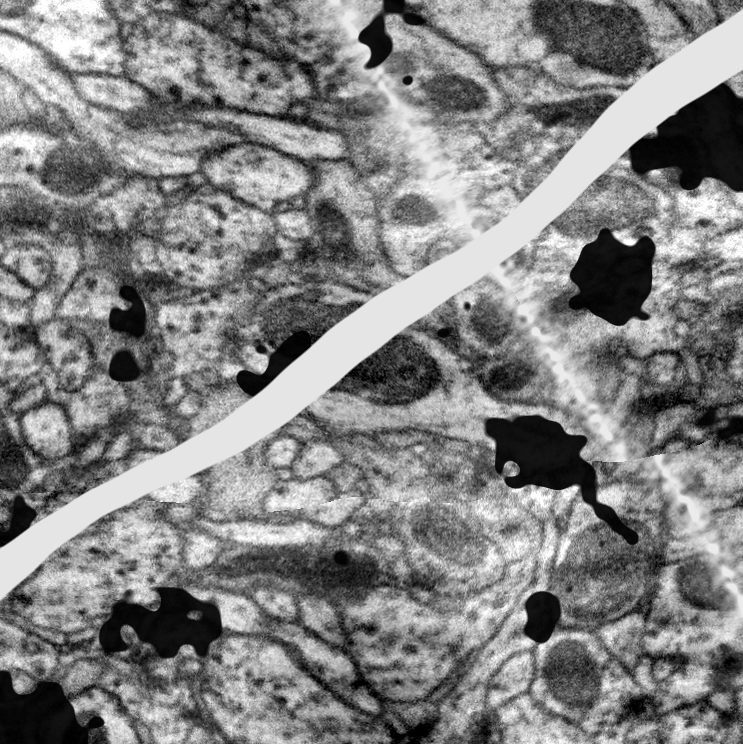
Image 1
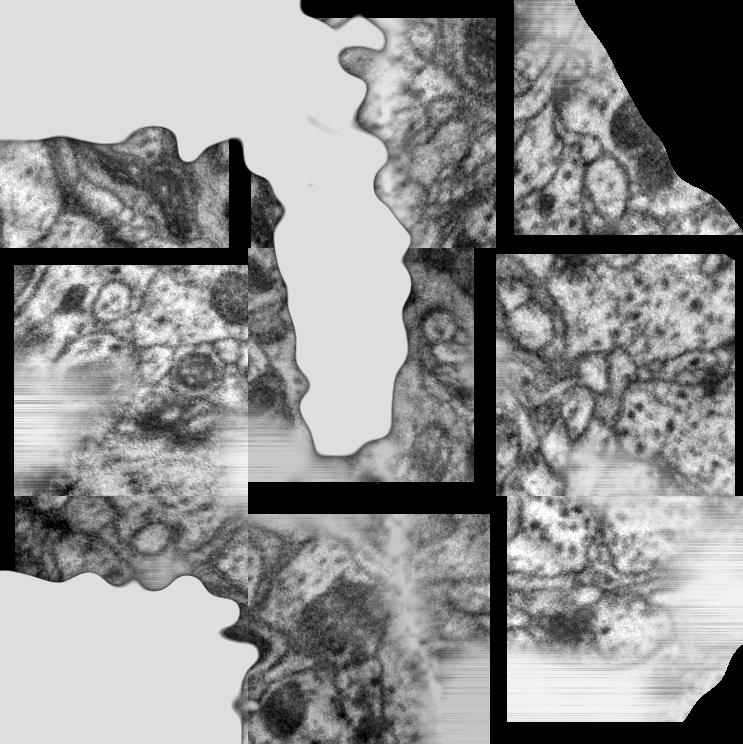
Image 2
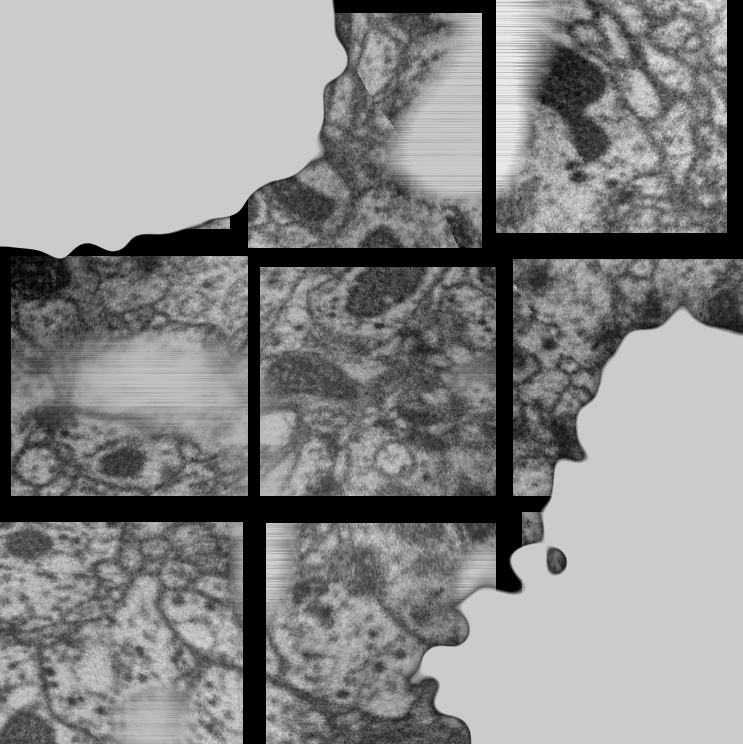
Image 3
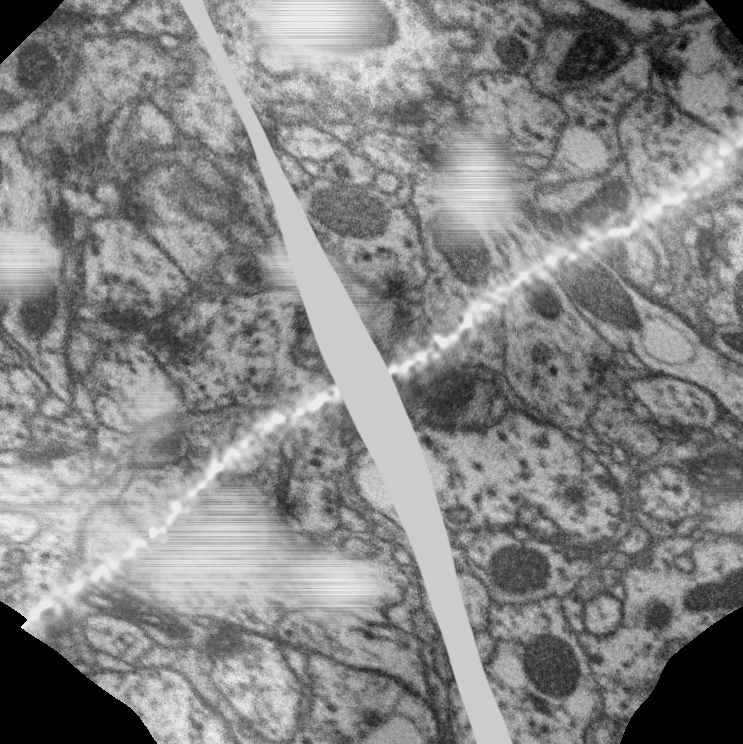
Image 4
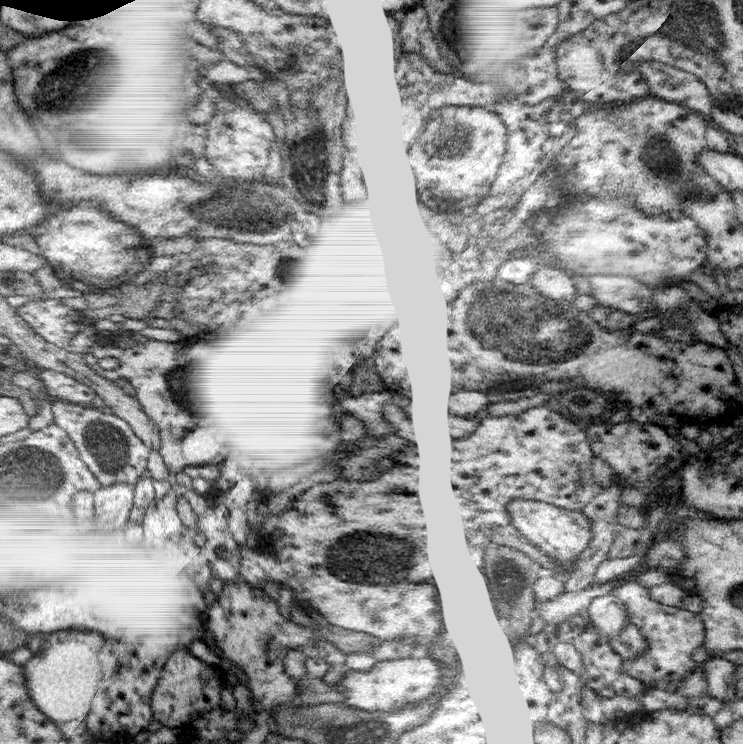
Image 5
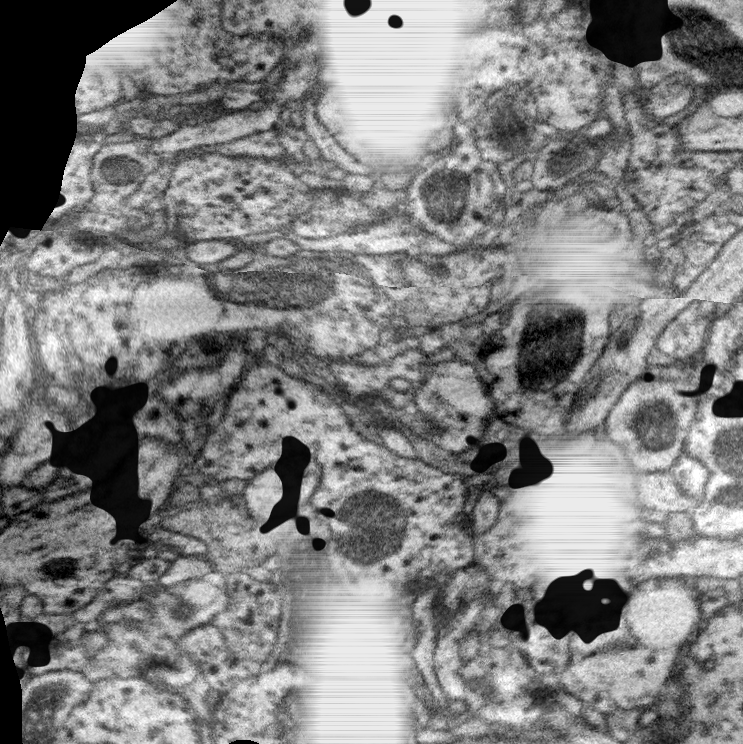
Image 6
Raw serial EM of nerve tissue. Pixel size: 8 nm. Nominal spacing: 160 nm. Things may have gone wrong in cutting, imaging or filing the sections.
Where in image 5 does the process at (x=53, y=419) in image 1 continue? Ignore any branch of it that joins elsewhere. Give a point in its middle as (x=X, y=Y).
(x=5, y=416)

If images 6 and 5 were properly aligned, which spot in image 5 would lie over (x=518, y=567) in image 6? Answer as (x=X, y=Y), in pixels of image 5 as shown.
(x=207, y=588)

